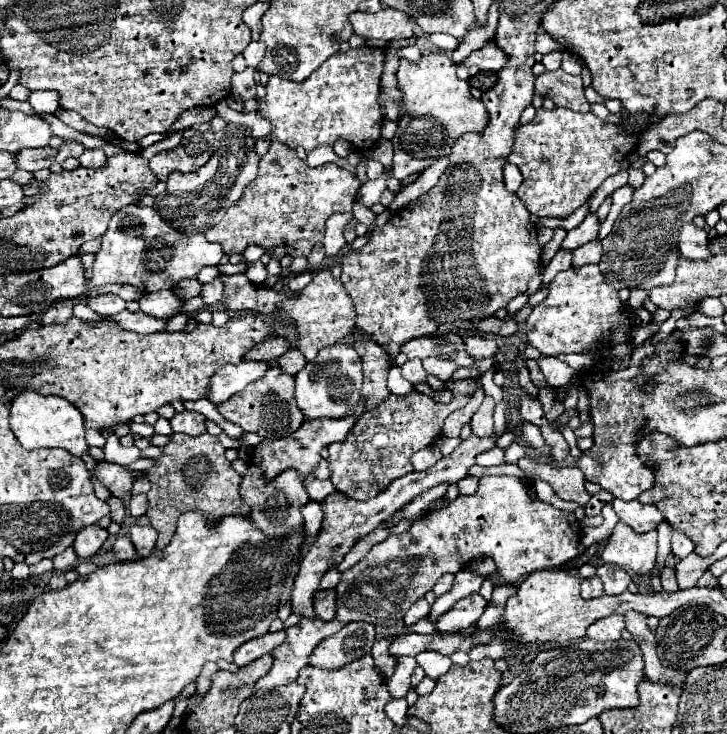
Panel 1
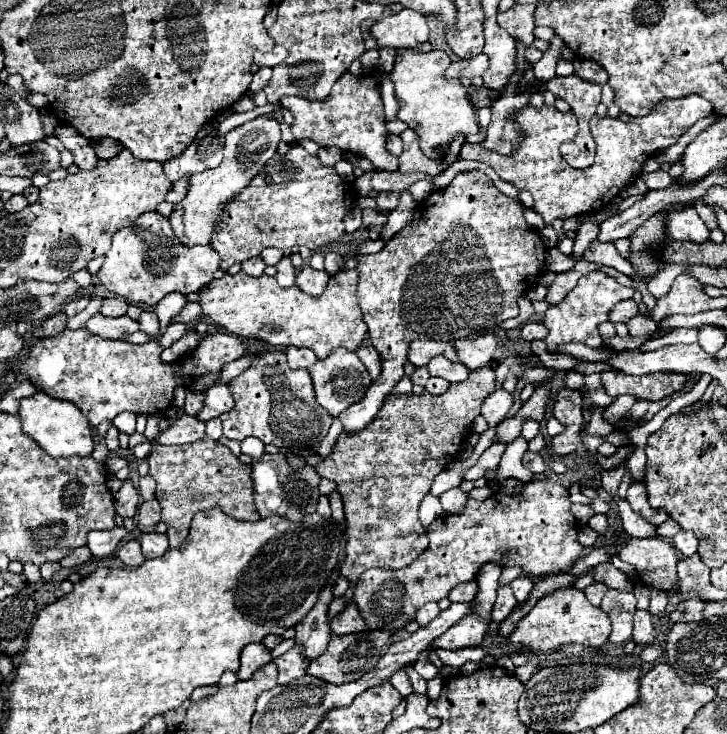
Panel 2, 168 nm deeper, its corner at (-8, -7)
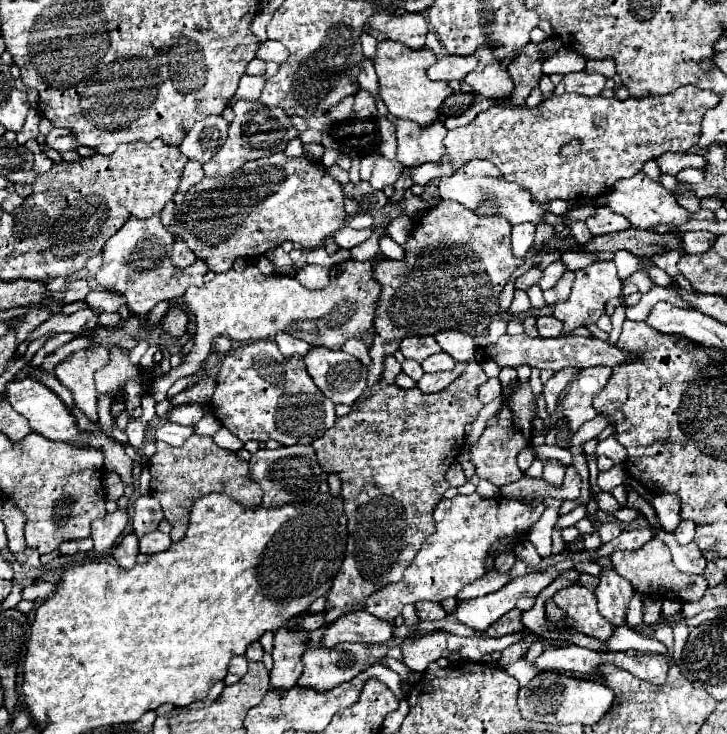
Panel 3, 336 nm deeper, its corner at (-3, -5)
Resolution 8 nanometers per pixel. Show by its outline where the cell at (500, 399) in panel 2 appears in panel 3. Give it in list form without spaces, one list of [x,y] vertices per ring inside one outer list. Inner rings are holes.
[[[489,378],[485,384],[479,386],[479,400],[483,404],[489,404],[491,400],[495,400],[499,396],[501,396],[501,382],[499,382],[499,378]]]

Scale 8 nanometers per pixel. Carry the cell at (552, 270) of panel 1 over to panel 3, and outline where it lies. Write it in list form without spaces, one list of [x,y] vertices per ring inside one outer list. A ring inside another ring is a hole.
[[[601,206],[595,216],[591,216],[591,218],[585,220],[585,224],[587,224],[587,228],[591,230],[593,236],[603,236],[603,234],[609,234],[609,232],[627,230],[631,226],[629,220],[625,220],[625,216],[615,214],[607,206]]]

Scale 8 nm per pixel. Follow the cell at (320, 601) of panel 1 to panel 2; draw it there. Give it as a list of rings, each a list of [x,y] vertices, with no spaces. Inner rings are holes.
[[[348,602],[346,608],[330,620],[330,628],[334,634],[354,634],[354,632],[364,632],[368,630],[364,618],[358,612],[358,606],[354,602]]]

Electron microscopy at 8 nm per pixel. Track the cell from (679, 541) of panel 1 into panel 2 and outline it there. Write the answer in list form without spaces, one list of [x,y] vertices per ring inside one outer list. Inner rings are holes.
[[[686,530],[678,532],[678,534],[672,538],[672,544],[674,544],[676,550],[678,550],[680,554],[684,554],[684,556],[692,556],[692,554],[696,552],[696,548],[698,548],[698,540],[696,540],[694,532],[686,532]]]

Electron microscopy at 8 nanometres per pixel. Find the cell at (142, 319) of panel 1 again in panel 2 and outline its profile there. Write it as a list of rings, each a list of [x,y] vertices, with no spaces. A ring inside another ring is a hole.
[[[100,312],[94,314],[86,324],[84,324],[86,330],[90,330],[92,334],[100,336],[100,338],[122,338],[122,336],[128,336],[132,332],[138,330],[138,322],[132,320],[130,316],[118,316],[118,318],[108,318],[108,316],[102,316]]]

